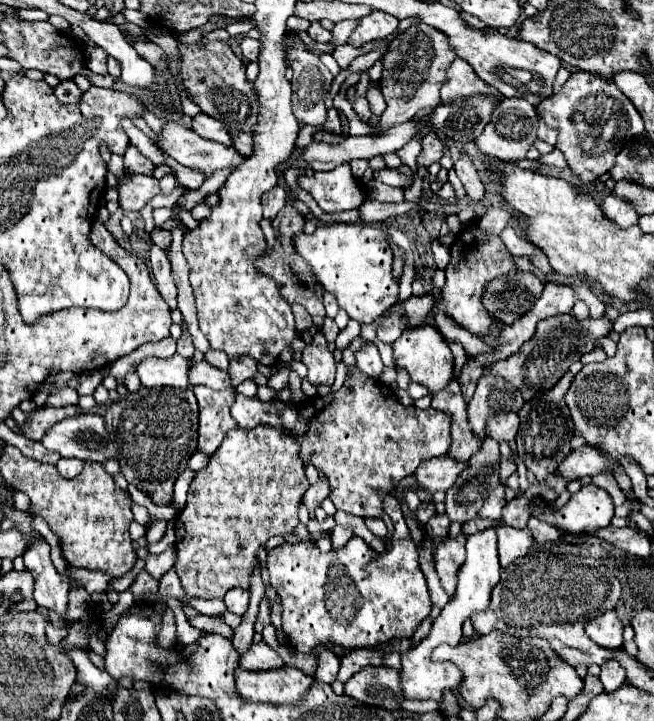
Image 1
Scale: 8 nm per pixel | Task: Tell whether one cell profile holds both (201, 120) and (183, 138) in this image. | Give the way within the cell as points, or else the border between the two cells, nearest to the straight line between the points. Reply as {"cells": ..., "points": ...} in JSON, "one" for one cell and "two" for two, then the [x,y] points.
{"cells":"two","points":[[192,129],[194,130],[194,132],[196,132],[196,134],[202,136],[202,138],[207,138],[208,140],[219,142],[220,144],[234,145]]}

